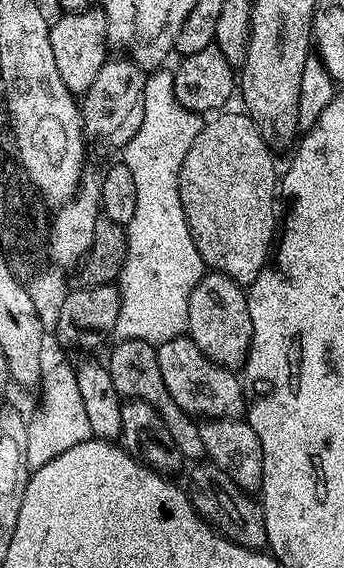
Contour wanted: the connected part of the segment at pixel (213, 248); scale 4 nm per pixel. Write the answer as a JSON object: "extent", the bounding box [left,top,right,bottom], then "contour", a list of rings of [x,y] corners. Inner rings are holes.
{"extent":[180,112,278,288],"contour":[[[220,112],[209,117],[202,132],[194,136],[194,144],[190,144],[190,152],[186,152],[186,160],[182,160],[180,165],[180,199],[194,236],[194,244],[205,267],[209,271],[230,276],[230,280],[247,288],[269,265],[270,251],[278,234],[278,170],[276,174],[276,162],[272,159],[275,158],[274,151],[268,147],[266,140],[262,140],[254,120],[244,112],[226,113]]]}

